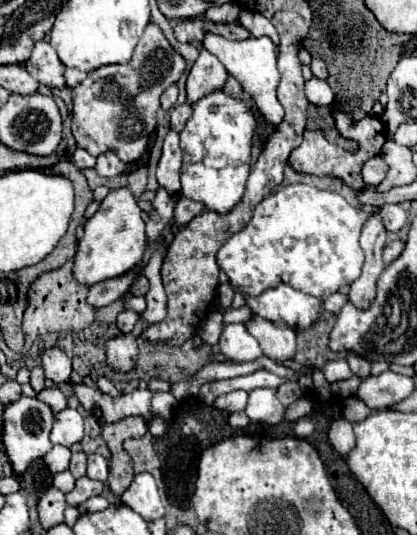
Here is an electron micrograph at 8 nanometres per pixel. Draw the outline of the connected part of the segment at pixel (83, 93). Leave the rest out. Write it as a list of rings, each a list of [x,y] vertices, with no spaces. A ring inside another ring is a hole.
[[[150,23],[140,37],[128,65],[106,65],[88,73],[86,81],[72,89],[72,135],[76,145],[98,157],[104,151],[114,151],[124,163],[136,161],[148,147],[150,135],[156,129],[156,111],[160,95],[166,87],[178,81],[186,61],[172,49],[156,23]]]

